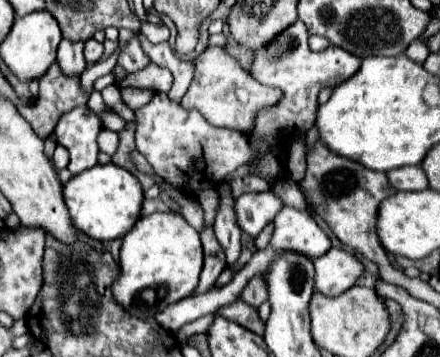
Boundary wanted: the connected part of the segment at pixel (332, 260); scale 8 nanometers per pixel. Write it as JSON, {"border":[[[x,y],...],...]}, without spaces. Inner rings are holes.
{"border":[[[330,248],[326,254],[314,260],[316,266],[316,290],[322,294],[340,294],[356,284],[364,274],[364,262],[344,248]]]}

